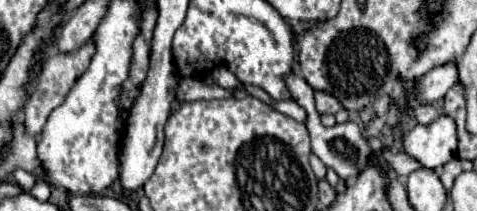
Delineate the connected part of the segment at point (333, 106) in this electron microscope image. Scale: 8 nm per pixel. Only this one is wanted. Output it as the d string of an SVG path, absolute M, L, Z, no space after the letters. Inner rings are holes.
M315 92L315 106L317 106L319 114L323 114L323 112L337 114L341 110L339 100L335 100L335 96L331 96L329 92Z

